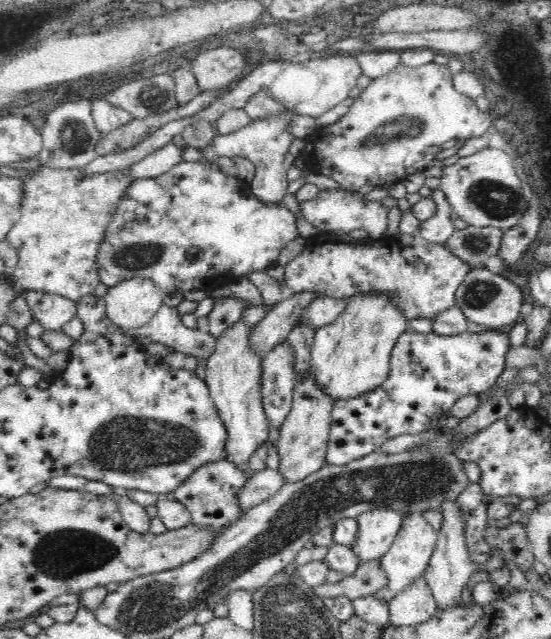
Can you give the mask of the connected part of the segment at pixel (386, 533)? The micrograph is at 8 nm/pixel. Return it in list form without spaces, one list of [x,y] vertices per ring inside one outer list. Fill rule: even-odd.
[[[373,507],[358,515],[357,541],[351,550],[360,559],[360,564],[380,560],[381,557],[385,556],[395,541],[405,517],[401,511],[385,507]]]

